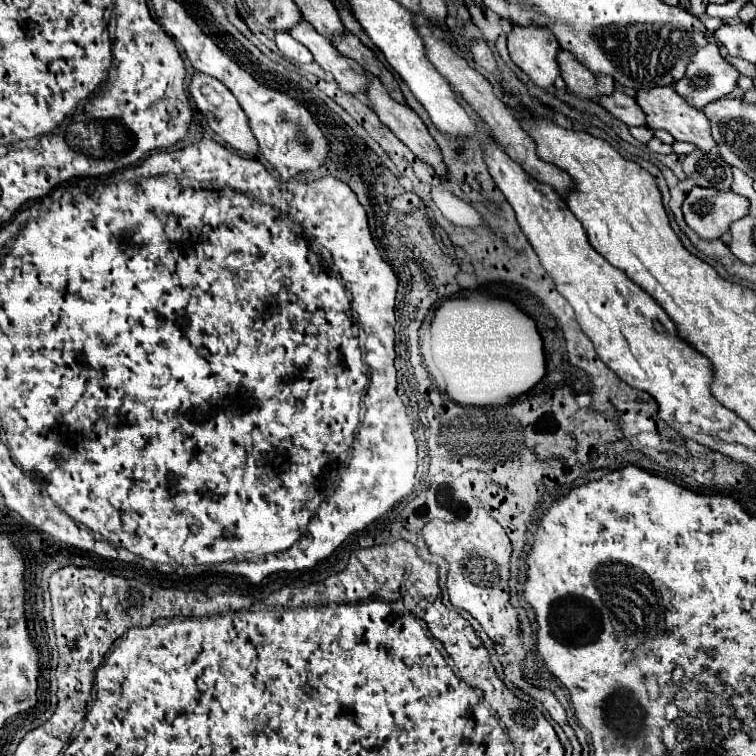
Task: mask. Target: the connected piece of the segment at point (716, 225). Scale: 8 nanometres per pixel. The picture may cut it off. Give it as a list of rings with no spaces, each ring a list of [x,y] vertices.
[[[694,186],[686,200],[684,200],[684,206],[682,206],[682,212],[684,212],[684,218],[686,218],[686,224],[704,240],[714,240],[714,238],[720,238],[724,232],[728,232],[730,224],[742,216],[748,214],[748,198],[728,190],[728,192],[722,192],[722,190],[712,190],[712,188],[698,188]]]

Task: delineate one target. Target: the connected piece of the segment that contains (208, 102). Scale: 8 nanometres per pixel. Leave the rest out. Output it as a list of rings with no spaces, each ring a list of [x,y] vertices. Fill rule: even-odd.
[[[194,74],[192,82],[190,82],[190,94],[198,106],[198,110],[204,114],[208,126],[224,140],[228,142],[230,148],[242,152],[242,154],[248,154],[248,156],[254,156],[258,152],[258,142],[250,130],[250,124],[248,124],[248,116],[246,112],[242,110],[242,106],[238,104],[238,100],[232,96],[232,92],[222,84],[218,82],[216,78],[212,76],[204,76],[204,74]]]

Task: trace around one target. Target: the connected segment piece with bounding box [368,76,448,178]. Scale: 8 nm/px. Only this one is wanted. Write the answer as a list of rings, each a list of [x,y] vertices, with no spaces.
[[[368,76],[370,78],[370,86],[368,86],[368,102],[372,104],[372,108],[374,108],[374,112],[378,114],[378,118],[396,134],[396,138],[400,138],[420,160],[424,160],[426,164],[430,164],[434,170],[436,170],[436,174],[440,176],[440,178],[446,178],[446,164],[444,164],[444,160],[442,160],[442,154],[440,154],[440,148],[438,148],[438,144],[434,142],[434,138],[430,136],[430,132],[428,132],[428,128],[424,126],[424,122],[420,120],[420,116],[410,108],[410,106],[406,106],[406,104],[400,104],[400,102],[396,102],[388,92],[386,92],[386,88],[378,82],[378,78],[376,76]]]

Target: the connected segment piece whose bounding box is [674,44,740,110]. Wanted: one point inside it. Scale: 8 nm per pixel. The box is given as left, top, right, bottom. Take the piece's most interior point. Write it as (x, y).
(709, 77)

